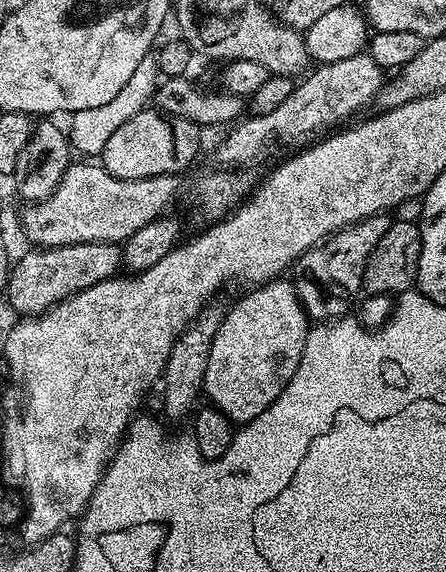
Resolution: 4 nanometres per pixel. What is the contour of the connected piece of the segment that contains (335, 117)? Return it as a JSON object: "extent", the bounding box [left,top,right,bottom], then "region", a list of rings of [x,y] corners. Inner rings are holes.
{"extent":[215,53,385,169],"region":[[[366,53],[345,57],[345,61],[324,63],[314,69],[315,72],[312,70],[306,78],[296,82],[293,93],[289,93],[289,97],[285,97],[285,102],[279,108],[273,109],[273,113],[251,115],[236,122],[215,151],[215,159],[219,162],[216,164],[235,169],[240,165],[247,165],[243,163],[253,162],[274,139],[279,143],[302,144],[320,133],[330,132],[346,124],[350,120],[347,118],[357,114],[362,107],[374,104],[379,91],[385,86],[384,68],[379,67],[377,61],[373,61]]]}

